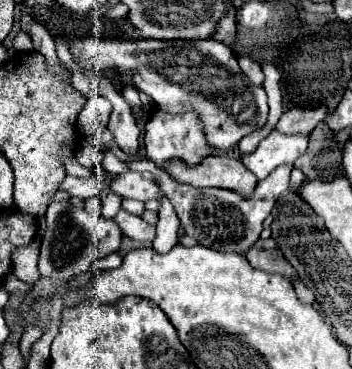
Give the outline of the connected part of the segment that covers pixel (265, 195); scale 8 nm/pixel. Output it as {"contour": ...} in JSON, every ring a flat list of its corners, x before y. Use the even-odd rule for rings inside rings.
{"contour":[[130,161,126,163,130,171,152,171,160,177,160,191,172,201,176,215,180,217,186,235,192,235,200,241,200,245,216,249,216,251,234,251,234,253,246,253,258,239,262,233,262,221,270,215,272,207,276,205,278,197,288,189,290,183,290,173,294,169,294,165,280,165,278,169,274,169,264,181,260,181,260,185,254,191,254,197,244,199,238,197,238,193,230,193,228,189,196,189,192,185,184,185,178,183,176,179,172,179,168,173,160,171,160,169,146,169,148,161]]}

